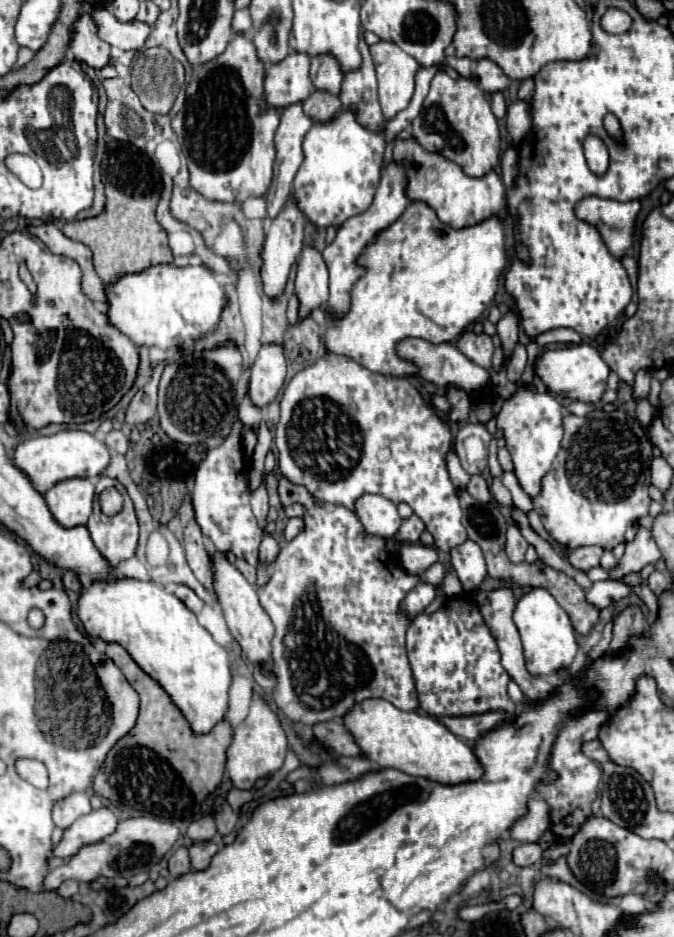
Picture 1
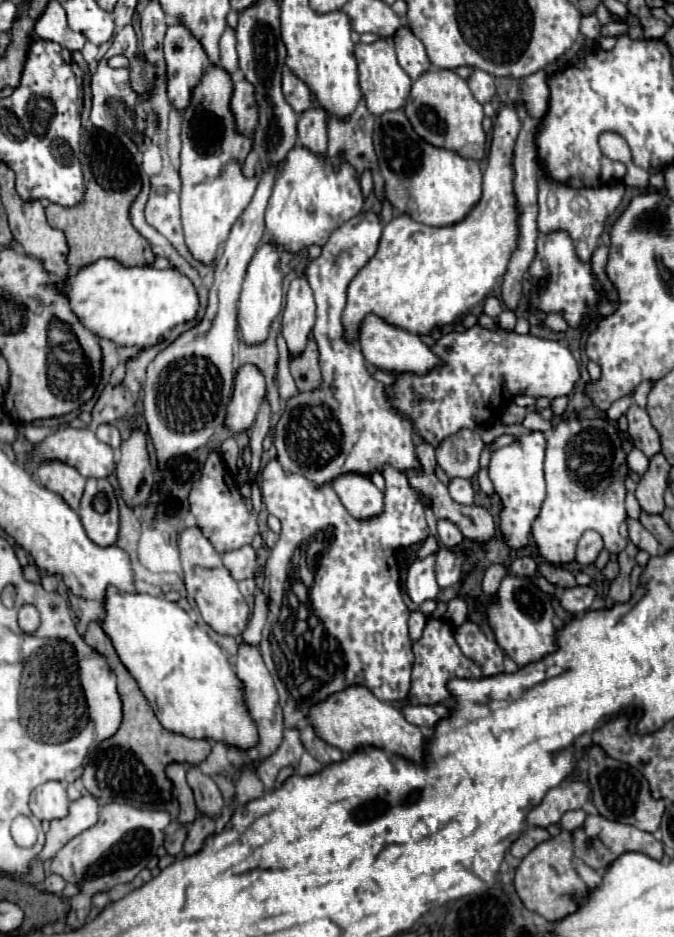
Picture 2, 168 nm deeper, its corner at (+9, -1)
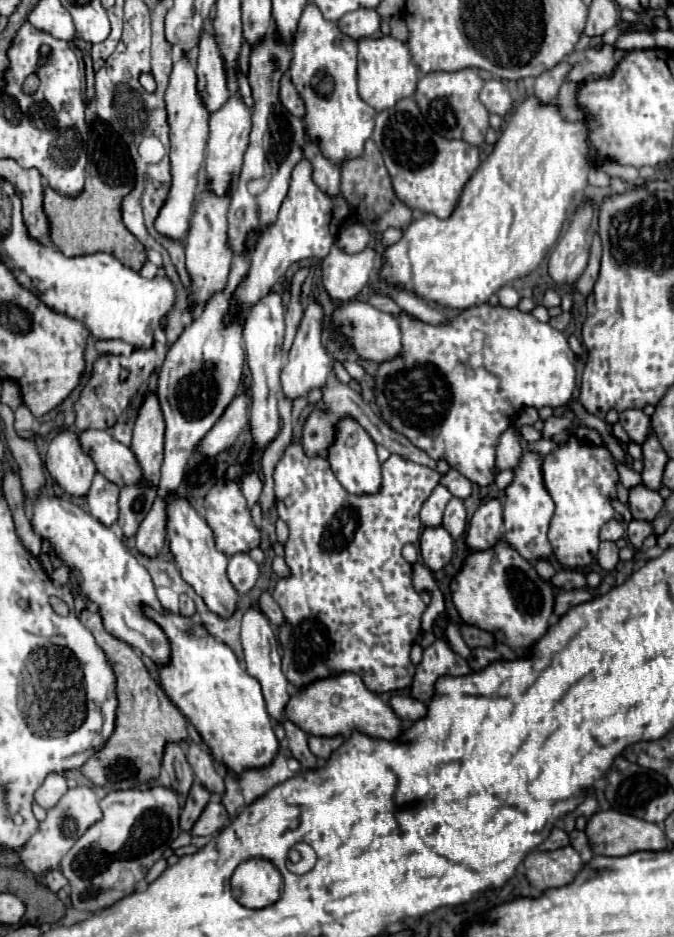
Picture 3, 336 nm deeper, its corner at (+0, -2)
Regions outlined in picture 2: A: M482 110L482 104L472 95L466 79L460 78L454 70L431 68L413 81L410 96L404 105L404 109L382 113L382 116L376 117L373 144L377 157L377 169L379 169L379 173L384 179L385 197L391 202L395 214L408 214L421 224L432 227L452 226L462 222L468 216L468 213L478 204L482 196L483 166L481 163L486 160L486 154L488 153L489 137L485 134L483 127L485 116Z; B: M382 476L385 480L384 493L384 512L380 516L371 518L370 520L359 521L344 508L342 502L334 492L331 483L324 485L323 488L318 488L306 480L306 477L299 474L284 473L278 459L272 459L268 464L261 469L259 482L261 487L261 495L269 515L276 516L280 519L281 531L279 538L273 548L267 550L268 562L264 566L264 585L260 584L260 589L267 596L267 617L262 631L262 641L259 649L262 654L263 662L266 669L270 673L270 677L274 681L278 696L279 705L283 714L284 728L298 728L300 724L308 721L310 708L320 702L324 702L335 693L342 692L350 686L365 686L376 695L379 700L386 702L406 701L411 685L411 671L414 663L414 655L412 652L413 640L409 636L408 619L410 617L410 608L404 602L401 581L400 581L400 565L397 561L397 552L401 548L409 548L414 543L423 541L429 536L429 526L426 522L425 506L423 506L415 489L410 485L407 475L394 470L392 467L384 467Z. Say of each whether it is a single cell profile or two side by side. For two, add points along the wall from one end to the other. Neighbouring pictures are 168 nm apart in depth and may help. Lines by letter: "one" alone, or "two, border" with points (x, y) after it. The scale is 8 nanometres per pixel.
A: two, border (403, 110), (411, 127), (423, 139), (480, 163)
B: one

